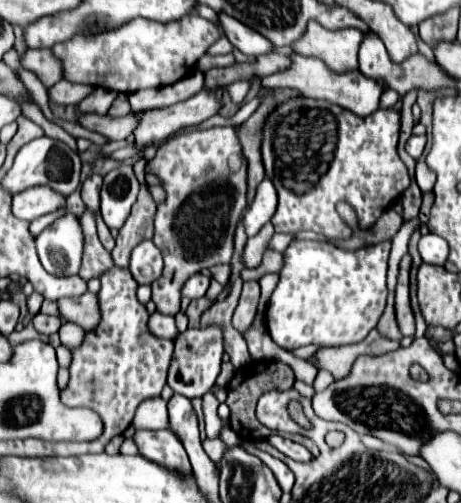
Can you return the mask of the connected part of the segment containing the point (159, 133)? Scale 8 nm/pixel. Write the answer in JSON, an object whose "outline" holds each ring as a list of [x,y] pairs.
{"outline":[[[199,91],[197,95],[165,107],[153,109],[139,115],[141,123],[135,129],[135,147],[145,147],[151,141],[161,141],[183,127],[193,127],[209,117],[217,115],[223,107],[223,99],[215,97],[213,91]]]}

